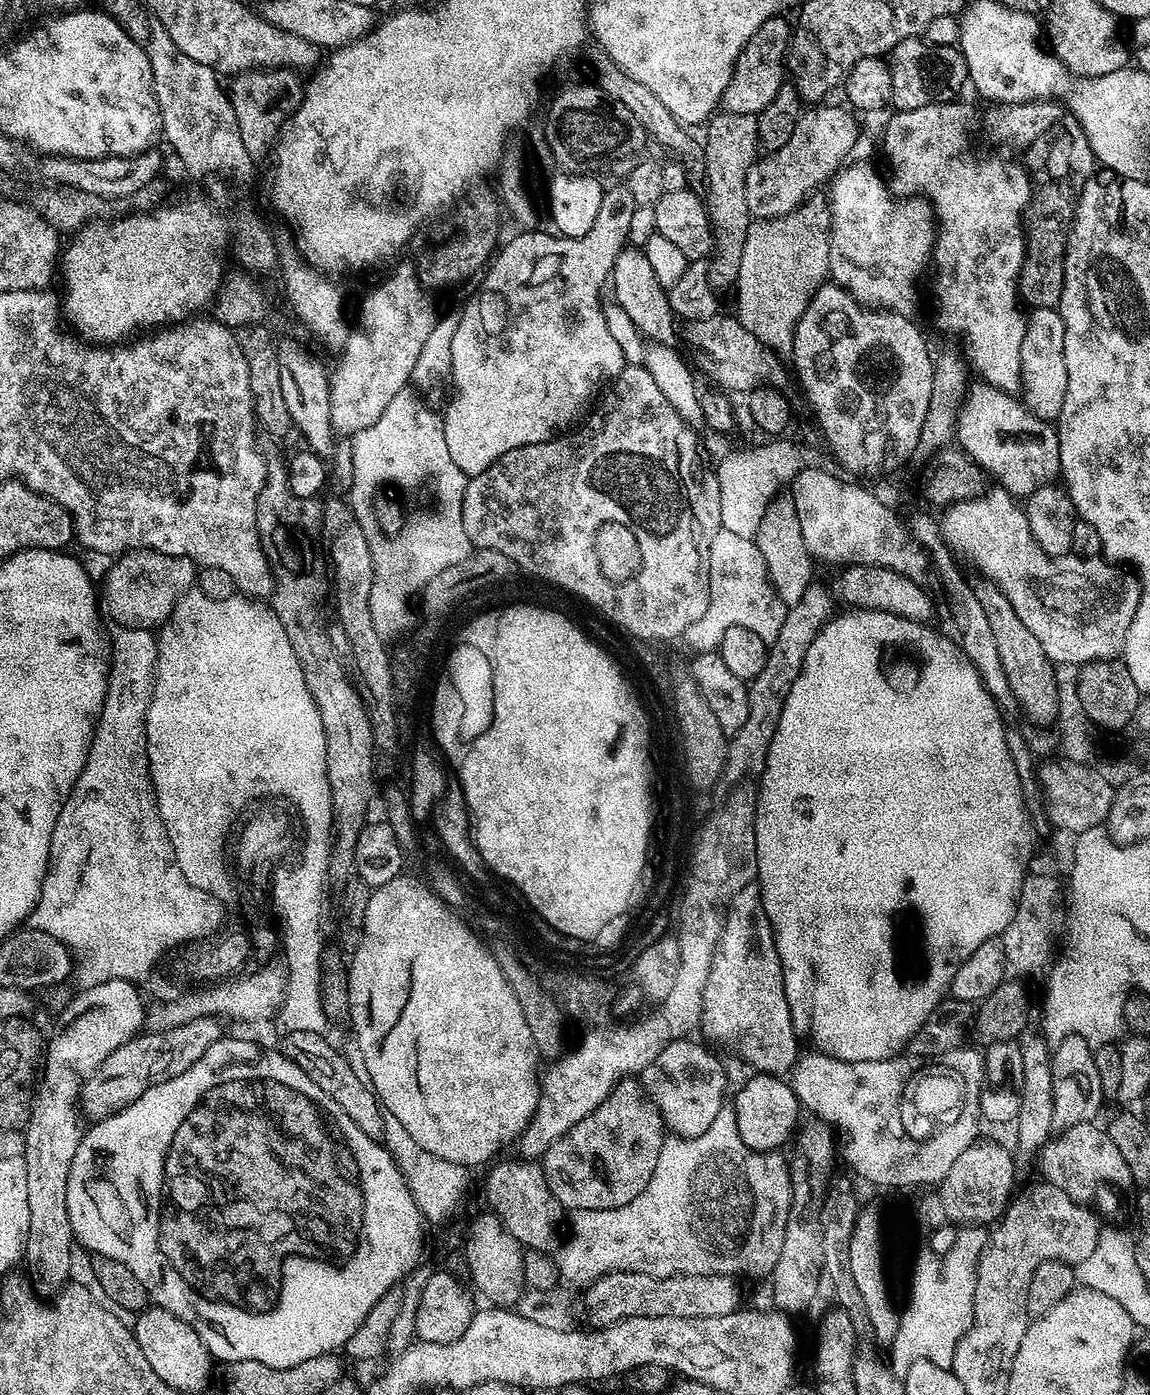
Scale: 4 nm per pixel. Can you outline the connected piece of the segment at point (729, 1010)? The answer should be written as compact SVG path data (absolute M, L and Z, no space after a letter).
M753 882L744 886L741 892L727 905L728 920L723 921L715 941L715 952L712 968L706 978L704 987L704 1011L702 1013L702 1029L712 1040L724 1044L729 1040L736 1048L744 1051L744 1060L756 1067L757 1073L767 1073L775 1077L787 1077L791 1073L797 1059L797 1029L792 1027L792 1015L784 989L784 968L778 958L776 939L772 937L772 923L764 909L760 897L760 885Z

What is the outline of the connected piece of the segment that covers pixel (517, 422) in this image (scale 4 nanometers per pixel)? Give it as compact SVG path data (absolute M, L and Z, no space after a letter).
M612 212L599 213L600 224L594 224L592 229L584 236L562 236L553 234L551 231L548 231L549 233L540 232L541 230L513 235L509 239L509 244L506 246L504 244L495 253L491 263L487 265L482 276L484 281L481 282L480 289L473 296L469 295L467 297L462 308L464 312L459 313L458 330L454 330L454 342L452 343L452 375L450 380L454 388L456 384L456 393L452 396L452 405L449 406L448 413L444 412L442 416L446 446L450 446L450 458L454 458L454 466L458 466L458 470L462 470L465 476L471 478L482 474L482 470L486 470L491 466L499 456L514 450L518 446L551 440L561 430L569 427L567 424L591 402L592 395L600 387L603 389L605 385L615 380L621 370L626 367L623 352L617 342L614 342L614 337L610 334L609 327L606 324L606 318L603 316L600 287L603 286L604 279L606 281L609 279L610 273L615 266L616 256L626 248L620 243L620 240L624 241L626 245L629 243L630 236L624 233L624 228L632 232L634 224L629 222L628 216L612 216Z

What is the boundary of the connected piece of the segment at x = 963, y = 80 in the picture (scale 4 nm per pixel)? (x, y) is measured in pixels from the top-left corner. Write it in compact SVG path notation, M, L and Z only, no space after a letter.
M919 35L906 38L898 42L898 46L893 48L890 53L890 82L892 83L892 102L893 109L905 112L906 110L918 110L922 106L931 104L947 104L955 101L964 84L969 83L968 64L964 60L964 53L959 47L953 45L936 45L926 41Z

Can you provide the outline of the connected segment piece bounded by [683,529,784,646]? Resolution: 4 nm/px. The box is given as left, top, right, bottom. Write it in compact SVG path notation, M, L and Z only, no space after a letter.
M720 529L708 549L708 562L720 572L710 588L705 614L684 632L686 646L692 642L692 632L720 632L725 637L726 630L732 626L746 626L760 634L766 642L776 639L784 621L783 615L776 610L778 600L776 590L768 575L767 564L751 538L738 536L726 529Z

